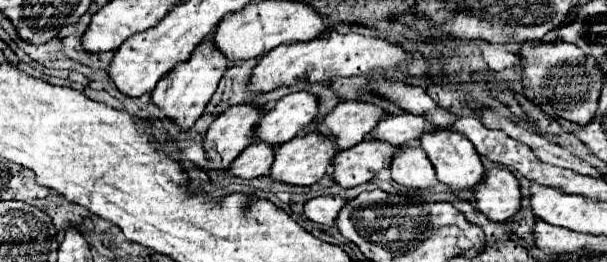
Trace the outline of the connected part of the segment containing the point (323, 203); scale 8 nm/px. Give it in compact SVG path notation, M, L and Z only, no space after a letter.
M321 195L305 203L305 215L321 225L333 225L339 211L343 209L345 199L337 195Z

